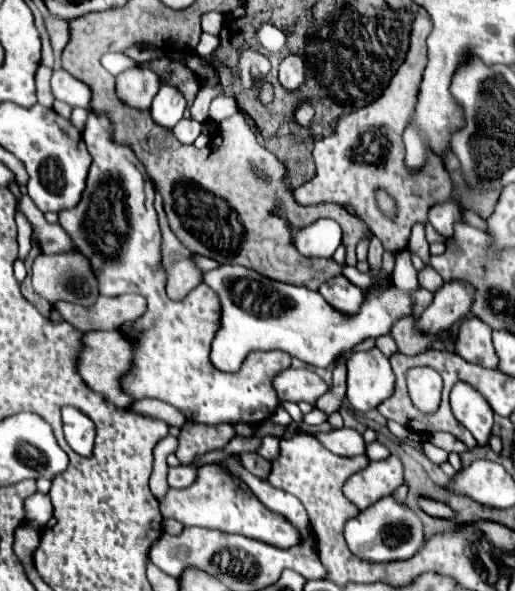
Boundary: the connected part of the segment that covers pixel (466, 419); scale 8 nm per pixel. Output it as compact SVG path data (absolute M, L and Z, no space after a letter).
M457 383L451 391L451 411L455 419L471 431L479 447L489 445L493 411L487 407L487 401L479 395L479 391L467 387L467 383Z

